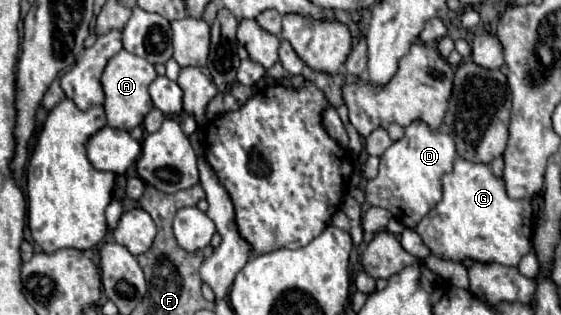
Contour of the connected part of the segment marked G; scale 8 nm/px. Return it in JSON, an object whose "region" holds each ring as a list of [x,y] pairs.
{"region":[[[456,158],[452,172],[442,176],[442,200],[430,210],[430,216],[424,216],[416,226],[422,242],[436,258],[450,262],[464,262],[470,258],[504,266],[518,266],[520,258],[532,252],[532,230],[532,204],[508,198],[504,182],[492,176],[490,166],[472,164],[464,158]]]}

